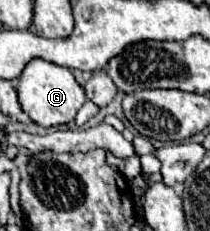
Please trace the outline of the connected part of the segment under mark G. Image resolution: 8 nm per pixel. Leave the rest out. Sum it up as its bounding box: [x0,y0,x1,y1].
[17,58,87,128]

